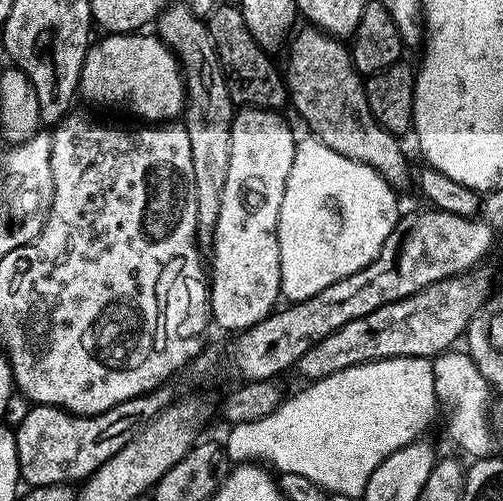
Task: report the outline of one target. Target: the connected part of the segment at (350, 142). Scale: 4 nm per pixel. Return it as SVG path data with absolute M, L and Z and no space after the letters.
M304 26L304 29L300 33L298 32L287 41L288 61L285 62L284 68L282 67L291 107L296 107L297 114L304 119L305 126L312 131L309 133L315 139L330 146L330 150L338 150L338 154L342 154L354 162L370 166L386 183L397 190L403 190L407 184L410 184L410 172L408 176L408 160L404 157L404 148L400 145L401 141L392 133L387 132L374 118L374 114L370 114L370 106L366 102L364 80L356 71L351 51L345 45L343 48L340 45L343 43L337 37L321 32L319 28Z

